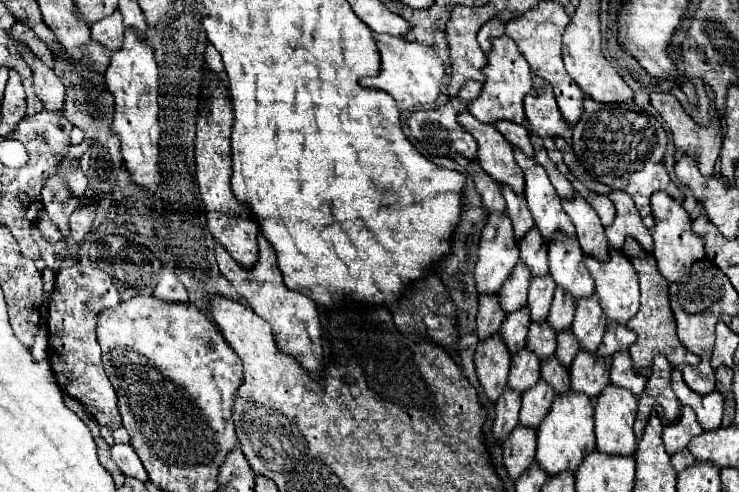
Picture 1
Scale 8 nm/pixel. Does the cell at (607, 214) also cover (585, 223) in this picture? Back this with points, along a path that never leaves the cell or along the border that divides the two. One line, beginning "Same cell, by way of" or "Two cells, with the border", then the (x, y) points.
Two cells, with the border (577, 193), (586, 202), (590, 203), (595, 213), (600, 217), (602, 226), (605, 227)

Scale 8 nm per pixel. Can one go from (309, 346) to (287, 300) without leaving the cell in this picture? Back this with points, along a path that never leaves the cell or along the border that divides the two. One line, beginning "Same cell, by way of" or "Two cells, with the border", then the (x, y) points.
Same cell, by way of (297, 343), (288, 329)

